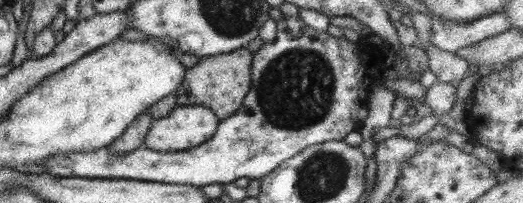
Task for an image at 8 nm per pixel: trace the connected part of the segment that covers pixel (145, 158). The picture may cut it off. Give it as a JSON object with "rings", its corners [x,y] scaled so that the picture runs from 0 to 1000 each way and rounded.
{"rings":[[[539,79],[528,103],[524,187],[503,207],[482,256],[480,429],[468,463],[461,532],[447,567],[415,611],[403,685],[354,744],[289,744],[273,714],[247,754],[208,754],[207,724],[151,754],[92,764],[76,793],[90,833],[82,852],[119,877],[249,882],[289,901],[333,901],[382,921],[403,901],[438,901],[457,872],[501,877],[537,798],[549,793],[583,724],[623,695],[654,690],[669,645],[686,650],[704,557],[700,473],[707,414],[728,409],[734,305],[748,291],[740,222],[717,227],[700,202],[667,207],[658,182],[639,187],[623,153],[595,143],[570,79]]]}

